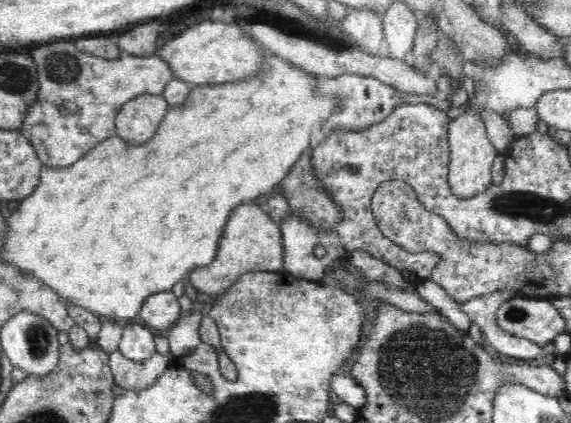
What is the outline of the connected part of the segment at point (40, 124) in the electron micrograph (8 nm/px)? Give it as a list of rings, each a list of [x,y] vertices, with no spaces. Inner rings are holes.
[[[68,41],[40,45],[29,54],[38,70],[39,90],[35,102],[27,108],[22,123],[16,130],[27,139],[43,166],[55,169],[72,166],[98,143],[116,135],[115,117],[121,105],[142,94],[162,94],[166,84],[175,78],[167,63],[157,55],[121,53],[121,57],[115,60],[102,59],[101,56],[76,49]]]

